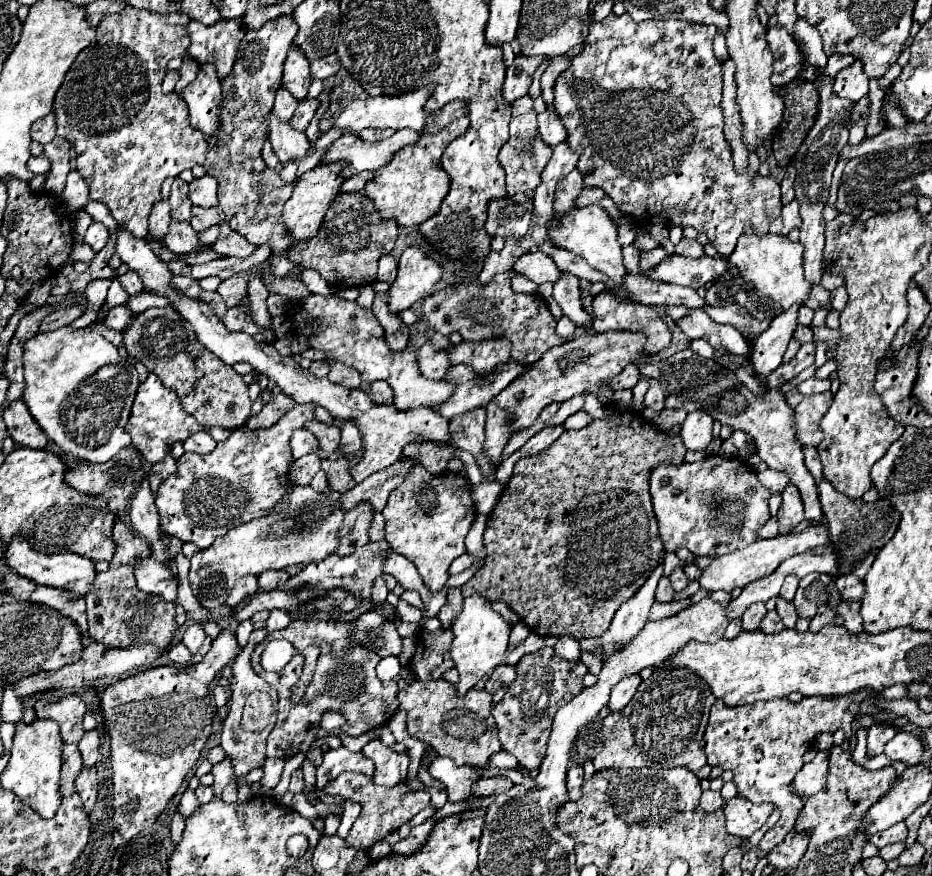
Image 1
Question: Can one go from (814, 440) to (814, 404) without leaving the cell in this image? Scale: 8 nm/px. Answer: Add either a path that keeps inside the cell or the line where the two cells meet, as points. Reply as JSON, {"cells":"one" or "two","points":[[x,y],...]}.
{"cells":"one","points":[[805,423]]}

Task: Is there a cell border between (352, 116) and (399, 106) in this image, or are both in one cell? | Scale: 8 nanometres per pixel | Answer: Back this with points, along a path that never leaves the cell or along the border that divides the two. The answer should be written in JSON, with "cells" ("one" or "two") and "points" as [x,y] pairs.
{"cells":"one","points":[[359,113]]}

